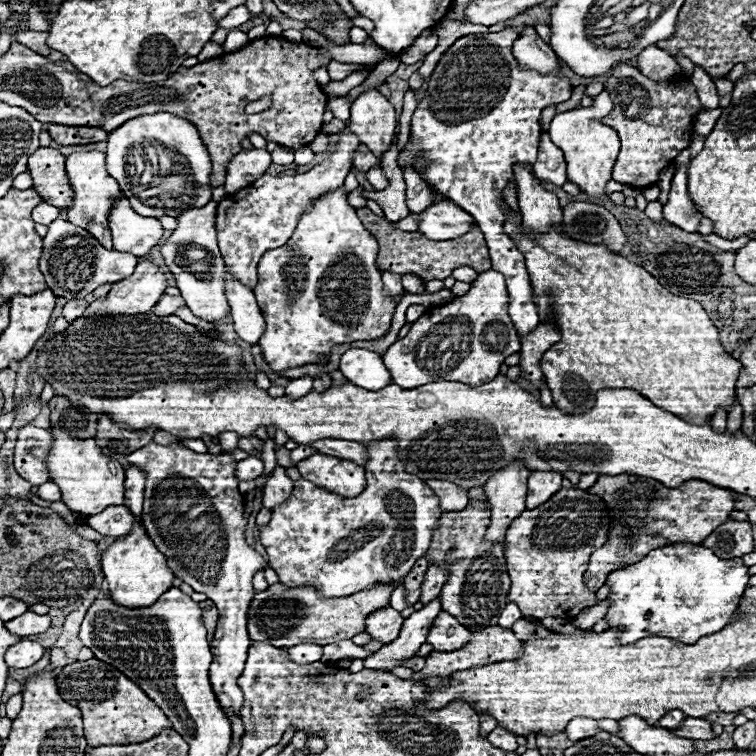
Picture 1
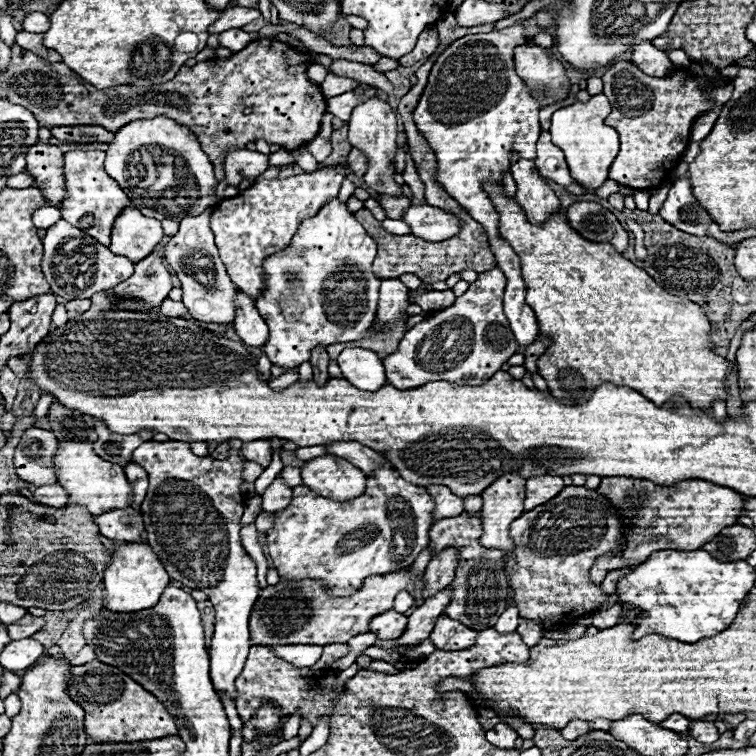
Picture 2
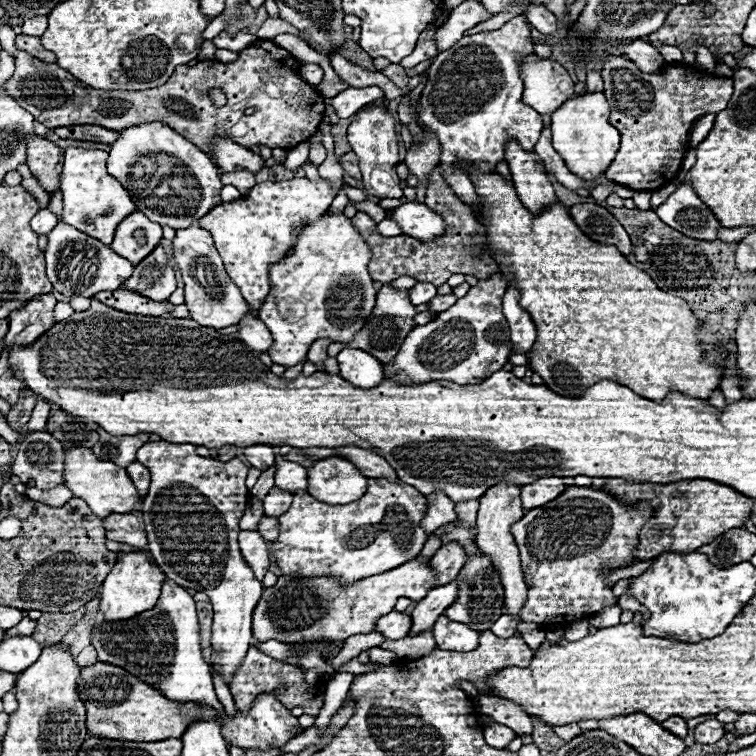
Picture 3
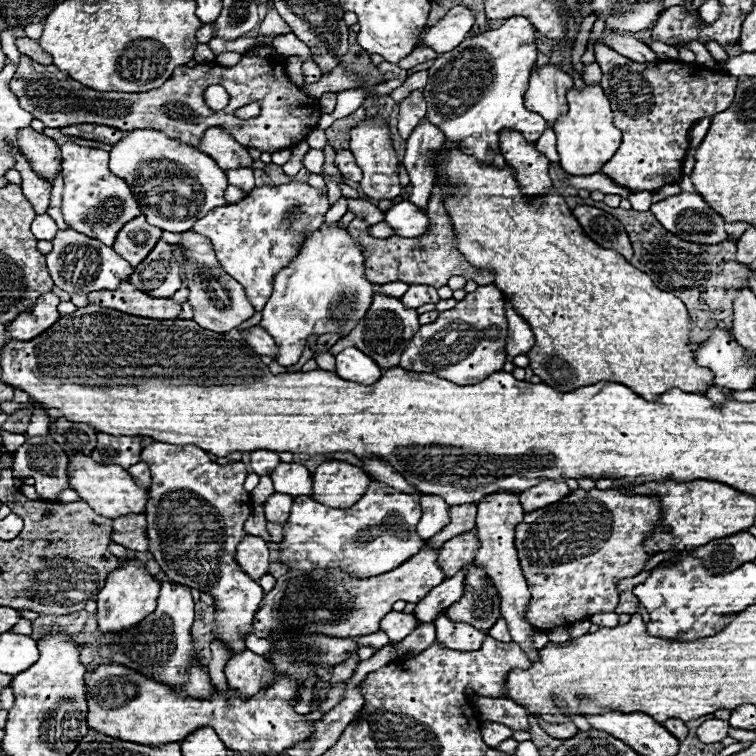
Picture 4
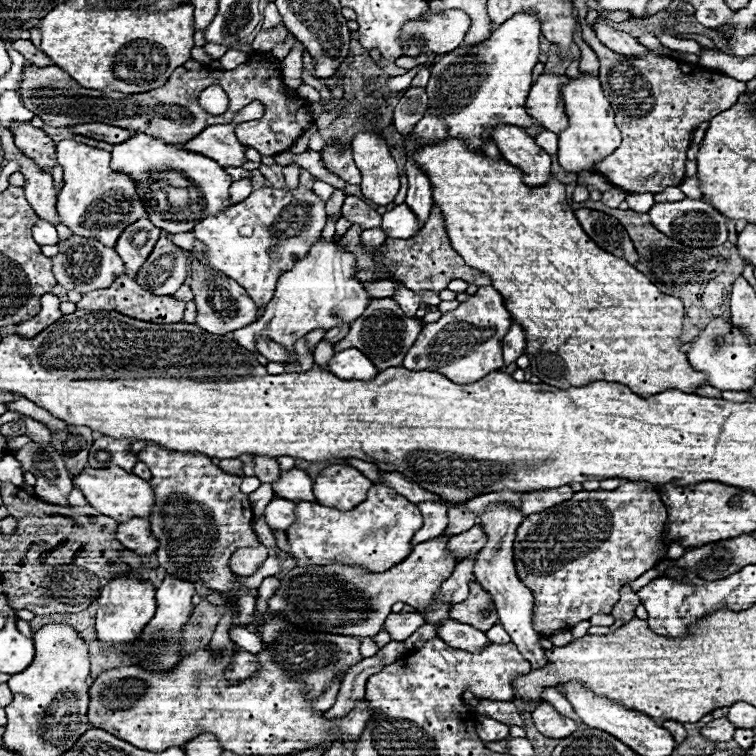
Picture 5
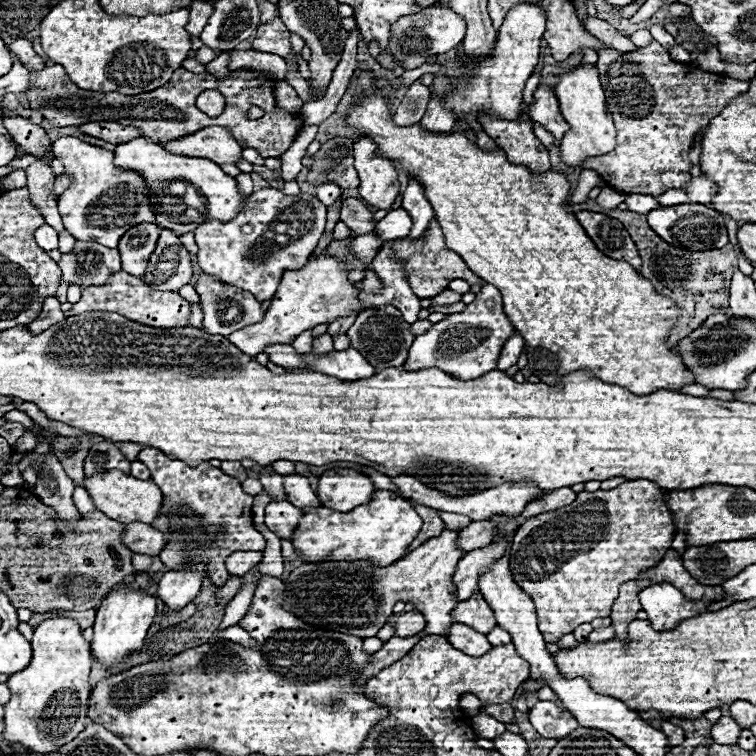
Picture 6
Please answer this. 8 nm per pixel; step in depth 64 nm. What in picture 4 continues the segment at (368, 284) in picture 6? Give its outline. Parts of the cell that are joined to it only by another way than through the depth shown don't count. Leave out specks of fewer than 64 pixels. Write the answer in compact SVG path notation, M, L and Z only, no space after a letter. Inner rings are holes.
M388 282L388 284L378 286L376 294L388 294L388 296L396 296L396 298L400 298L406 290L408 290L408 284L404 284L404 282Z

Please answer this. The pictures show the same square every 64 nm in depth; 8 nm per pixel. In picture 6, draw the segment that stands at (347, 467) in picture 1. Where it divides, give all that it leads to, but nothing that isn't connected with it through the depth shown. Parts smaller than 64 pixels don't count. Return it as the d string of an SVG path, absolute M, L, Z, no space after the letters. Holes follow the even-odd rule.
M328 470L320 476L318 498L322 506L348 512L360 504L372 500L374 482L356 470Z

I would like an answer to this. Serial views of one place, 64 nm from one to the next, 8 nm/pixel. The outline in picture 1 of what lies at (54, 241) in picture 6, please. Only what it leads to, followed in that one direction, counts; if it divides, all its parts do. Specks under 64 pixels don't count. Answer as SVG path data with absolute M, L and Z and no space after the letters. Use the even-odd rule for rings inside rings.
M40 202L34 210L32 210L32 218L36 224L44 224L48 226L52 220L56 220L60 216L60 208L52 206L52 204L46 204L46 202Z

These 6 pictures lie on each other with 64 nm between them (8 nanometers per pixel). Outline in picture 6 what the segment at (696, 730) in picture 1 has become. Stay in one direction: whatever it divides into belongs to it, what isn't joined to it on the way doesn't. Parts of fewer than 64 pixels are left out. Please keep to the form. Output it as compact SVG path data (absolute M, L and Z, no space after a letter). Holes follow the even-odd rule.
M722 716L710 730L710 738L716 744L736 744L740 738L740 724L732 716Z

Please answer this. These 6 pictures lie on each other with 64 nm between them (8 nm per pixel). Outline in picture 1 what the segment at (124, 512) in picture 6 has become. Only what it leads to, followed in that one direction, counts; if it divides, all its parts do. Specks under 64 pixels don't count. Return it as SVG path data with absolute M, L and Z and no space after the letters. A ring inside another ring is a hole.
M50 428L54 436L54 446L48 454L48 470L54 484L62 490L62 500L72 512L80 512L86 516L92 516L96 512L102 512L108 506L122 506L124 504L124 468L120 462L112 460L112 472L110 472L110 458L102 456L100 448L96 446L94 438L78 440L62 432L60 428Z

